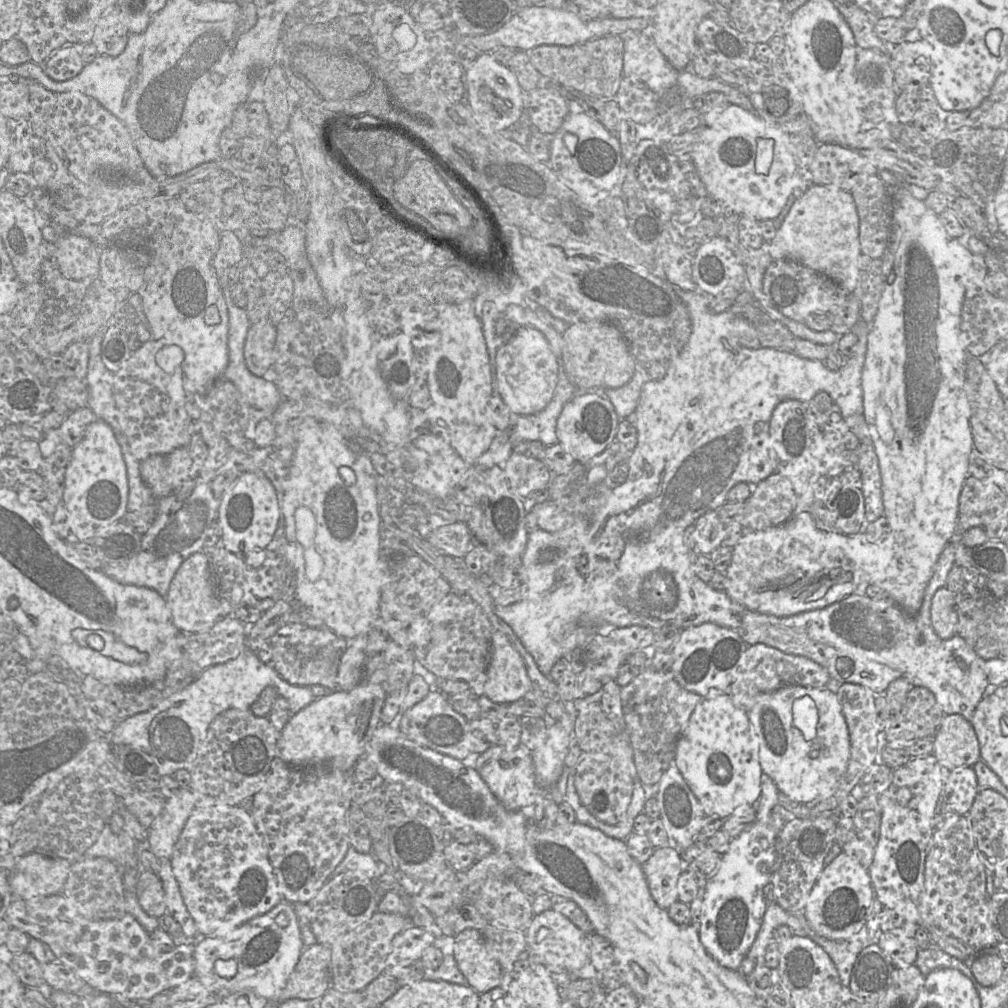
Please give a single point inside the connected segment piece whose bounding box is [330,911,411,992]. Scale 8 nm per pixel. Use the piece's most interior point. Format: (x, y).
(358, 957)

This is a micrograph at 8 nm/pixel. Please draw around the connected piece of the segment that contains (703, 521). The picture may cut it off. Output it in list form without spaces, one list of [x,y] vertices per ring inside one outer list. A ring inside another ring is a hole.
[[[717,511],[706,513],[699,517],[696,525],[696,551],[709,556],[722,545],[725,525],[720,520]]]

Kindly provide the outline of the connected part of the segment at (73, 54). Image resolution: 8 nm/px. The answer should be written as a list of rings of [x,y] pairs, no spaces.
[[[63,46],[51,54],[43,63],[45,73],[55,81],[75,77],[84,66],[77,46]]]

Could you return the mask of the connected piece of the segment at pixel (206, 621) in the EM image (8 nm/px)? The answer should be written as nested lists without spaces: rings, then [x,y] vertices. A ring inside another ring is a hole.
[[[202,551],[191,554],[183,561],[171,580],[165,598],[172,622],[180,632],[207,631],[223,617],[223,603],[217,597],[211,584],[209,558]]]

